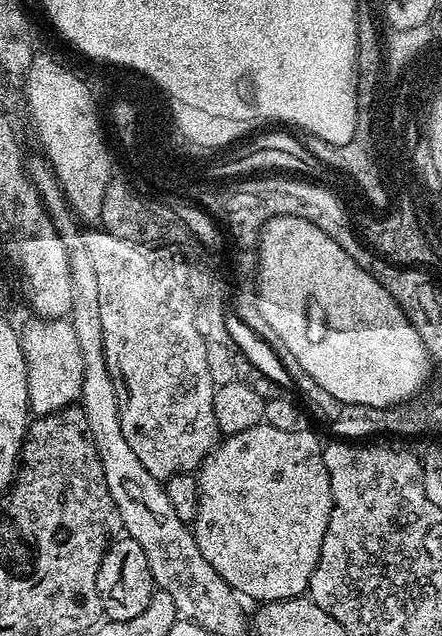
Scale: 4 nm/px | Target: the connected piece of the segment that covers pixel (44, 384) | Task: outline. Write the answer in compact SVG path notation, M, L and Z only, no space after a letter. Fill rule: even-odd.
M66 318L34 320L20 334L22 351L26 357L26 379L30 413L34 416L54 414L66 406L75 405L81 396L84 380L84 361L81 359L73 324Z

